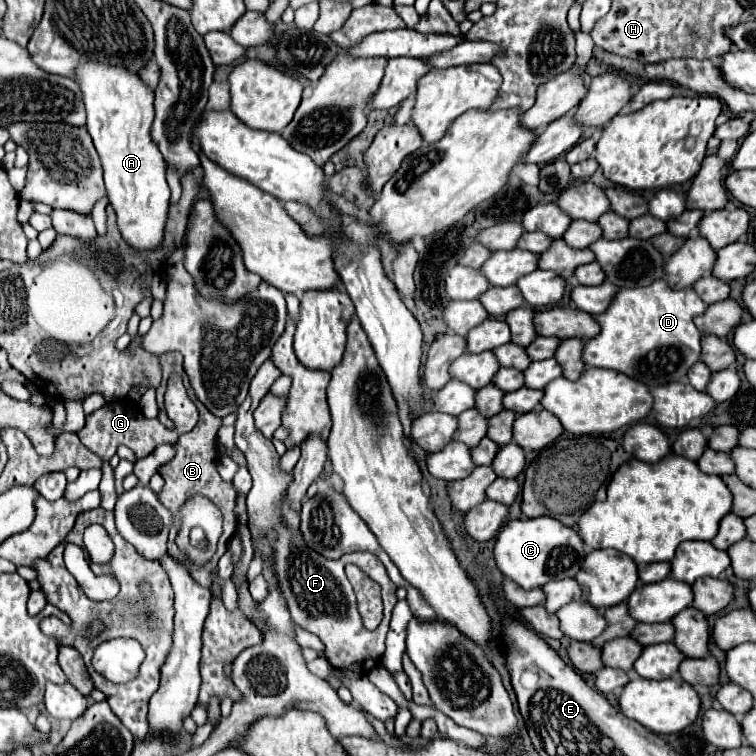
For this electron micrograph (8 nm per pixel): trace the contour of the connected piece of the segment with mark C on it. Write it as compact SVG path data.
M522 517L516 521L508 521L500 529L494 545L494 557L498 569L506 577L516 581L524 589L534 589L534 587L544 587L552 579L574 577L582 569L582 559L586 557L586 545L582 543L582 537L577 529L558 523L558 519Z

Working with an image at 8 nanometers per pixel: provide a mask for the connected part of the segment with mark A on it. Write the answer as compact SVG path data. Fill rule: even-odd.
M98 61L80 63L72 79L84 97L86 127L102 161L108 199L118 215L122 237L140 251L156 249L164 235L170 187L166 183L166 161L150 139L154 91L134 71Z

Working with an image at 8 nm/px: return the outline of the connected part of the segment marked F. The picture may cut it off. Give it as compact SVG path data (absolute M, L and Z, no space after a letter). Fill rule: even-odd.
M264 361L262 367L258 369L258 373L254 375L252 383L250 383L248 397L244 399L244 403L236 411L236 423L234 423L234 427L236 427L236 447L246 455L248 471L252 475L252 489L246 497L246 505L248 505L248 513L250 513L252 545L260 549L262 559L272 557L278 579L280 579L280 587L282 587L282 593L288 601L288 609L290 609L290 615L292 615L294 623L322 639L322 643L326 645L326 657L328 657L330 663L334 663L334 667L350 669L352 665L362 663L368 657L380 659L384 655L384 649L386 649L384 643L386 643L386 633L388 633L392 609L398 603L396 585L390 581L390 577L388 577L384 565L378 561L378 557L368 553L368 551L348 553L348 555L342 555L340 559L326 559L326 557L318 555L316 551L312 551L304 545L300 529L298 529L300 515L290 511L284 505L284 493L288 489L288 483L292 481L292 475L282 473L278 469L278 459L280 457L278 457L274 445L268 439L264 439L264 435L254 427L254 419L252 419L252 411L258 407L260 399L270 391L272 383L278 377L280 377L278 367L274 367L274 363ZM270 529L276 529L280 533L280 537L274 545L270 545L268 539L266 539L266 533ZM260 531L262 531L262 539L256 541ZM346 563L360 563L360 569L366 575L370 575L374 581L378 581L378 585L382 587L384 619L382 619L382 623L378 625L376 631L366 631L364 625L362 625L362 619L360 619L358 609L356 609L356 597L354 597L352 585L348 583L348 579L344 575L344 565Z

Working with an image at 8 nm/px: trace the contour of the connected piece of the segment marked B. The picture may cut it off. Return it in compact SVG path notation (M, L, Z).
M196 399L194 403L196 403L196 407L198 407L198 411L200 411L200 421L198 421L198 425L196 425L190 433L184 433L184 435L178 437L178 441L176 441L176 457L158 469L158 473L160 473L160 475L164 477L164 481L166 481L164 487L162 487L162 491L158 493L158 499L160 499L160 503L166 505L166 507L172 511L172 515L174 515L174 525L172 525L172 529L170 529L170 539L168 539L168 553L170 553L174 559L178 559L184 563L188 563L188 561L186 561L186 557L184 557L183 553L180 553L180 549L178 549L176 543L174 543L174 537L178 535L178 529L180 529L180 507L182 507L188 499L192 499L194 495L202 495L202 497L208 497L208 499L222 511L222 515L224 515L224 533L222 533L222 537L220 537L216 555L214 555L202 569L198 569L198 567L192 565L192 563L186 564L193 579L201 586L209 588L212 585L211 575L214 573L214 569L216 569L218 559L220 559L222 553L226 551L226 545L228 545L230 537L232 537L234 531L236 531L236 523L238 523L238 521L236 521L236 515L234 515L236 493L234 493L234 489L232 489L232 483L226 483L226 481L218 475L218 469L216 469L216 465L218 465L217 460L219 459L219 454L218 457L216 457L216 434L221 427L222 419L212 415L198 399Z

